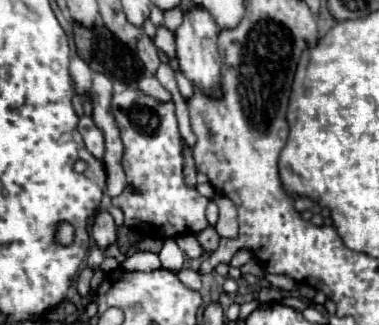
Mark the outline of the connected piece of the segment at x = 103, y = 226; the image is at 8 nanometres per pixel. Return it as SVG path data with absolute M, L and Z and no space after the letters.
M100 209L94 217L94 225L92 225L92 237L96 239L96 245L100 249L106 249L110 243L116 241L116 225L112 215L106 209Z

